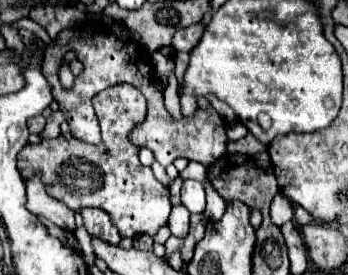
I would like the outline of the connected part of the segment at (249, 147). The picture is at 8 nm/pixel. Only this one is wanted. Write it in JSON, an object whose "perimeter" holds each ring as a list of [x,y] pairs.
{"perimeter":[[[248,133],[246,137],[238,139],[238,141],[228,141],[226,143],[228,153],[242,153],[242,155],[256,155],[260,151],[266,151],[266,145],[262,145],[252,133]]]}

